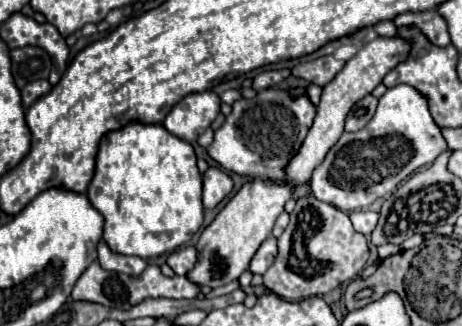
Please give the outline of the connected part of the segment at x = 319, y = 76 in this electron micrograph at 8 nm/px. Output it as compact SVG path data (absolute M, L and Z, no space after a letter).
M322 56L312 62L304 62L292 68L292 74L306 80L308 84L324 86L328 84L344 66L344 60L336 60L334 56Z

